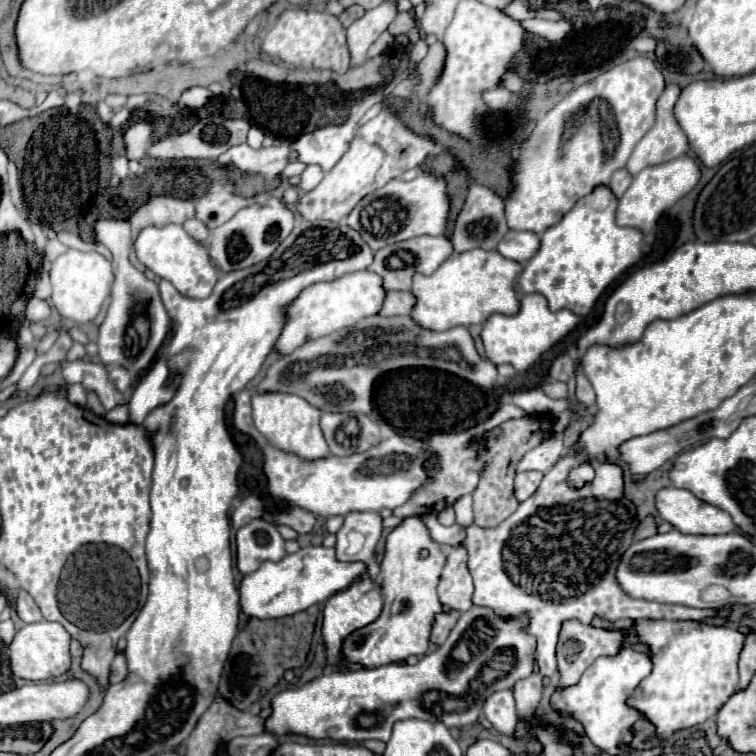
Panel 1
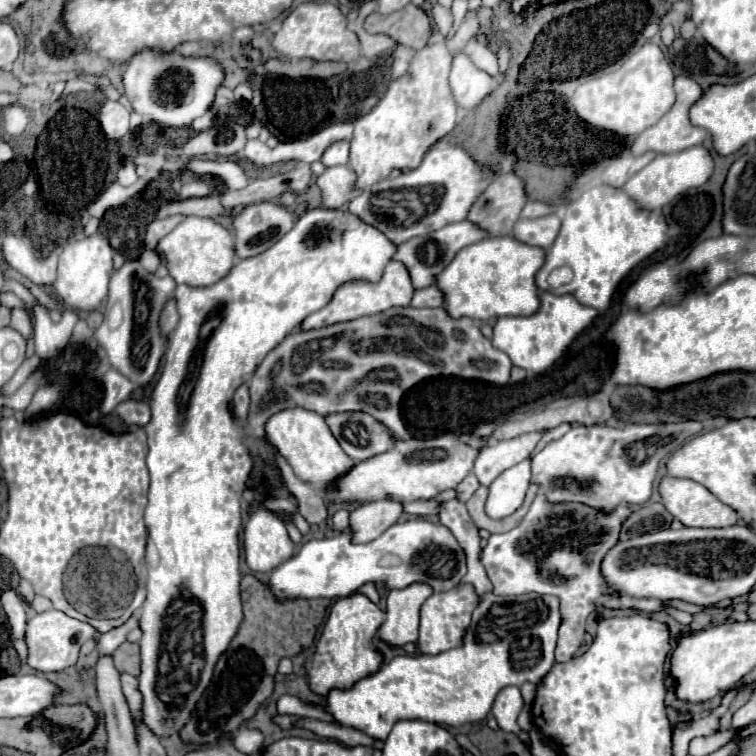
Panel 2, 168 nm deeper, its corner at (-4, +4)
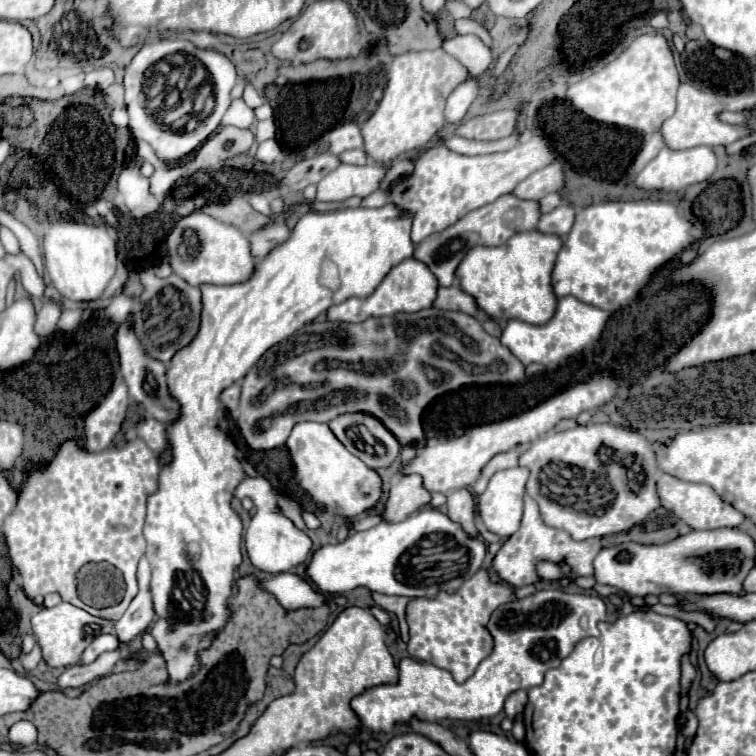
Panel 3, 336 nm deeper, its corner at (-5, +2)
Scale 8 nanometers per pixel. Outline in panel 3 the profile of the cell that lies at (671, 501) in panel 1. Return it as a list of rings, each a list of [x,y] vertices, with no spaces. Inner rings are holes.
[[[662,474],[658,480],[658,496],[666,510],[674,512],[682,522],[694,530],[716,530],[716,528],[738,528],[746,516],[738,512],[732,504],[722,502],[722,498],[708,484],[692,484],[678,480],[670,474]]]

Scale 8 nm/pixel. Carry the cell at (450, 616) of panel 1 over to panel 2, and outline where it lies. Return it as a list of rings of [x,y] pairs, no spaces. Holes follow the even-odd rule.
[[[463,584],[455,590],[433,594],[427,598],[427,602],[421,606],[421,626],[419,626],[419,650],[423,654],[439,654],[449,648],[461,646],[461,640],[465,636],[465,630],[471,622],[471,612],[477,606],[479,596],[475,594],[473,586]]]

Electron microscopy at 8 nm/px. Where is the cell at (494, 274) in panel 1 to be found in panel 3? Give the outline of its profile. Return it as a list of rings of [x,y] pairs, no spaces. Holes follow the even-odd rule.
[[[540,230],[520,232],[502,246],[476,246],[458,266],[458,282],[464,292],[476,298],[478,308],[490,318],[518,318],[528,324],[546,324],[554,312],[558,298],[552,288],[552,268],[562,248],[562,238],[542,234]]]

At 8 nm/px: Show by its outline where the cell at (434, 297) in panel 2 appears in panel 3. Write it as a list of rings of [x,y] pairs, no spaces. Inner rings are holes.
[[[452,284],[450,288],[440,286],[434,306],[440,308],[440,310],[458,310],[458,312],[464,312],[464,314],[470,314],[470,316],[480,314],[476,300],[470,294],[466,294],[458,284]]]

